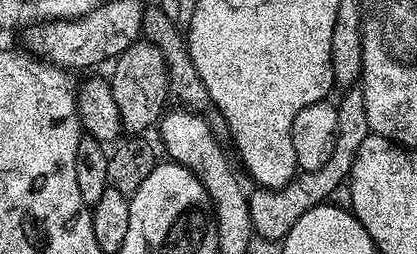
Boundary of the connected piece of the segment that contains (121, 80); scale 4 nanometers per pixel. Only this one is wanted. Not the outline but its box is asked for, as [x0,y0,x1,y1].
[109,40,169,136]

